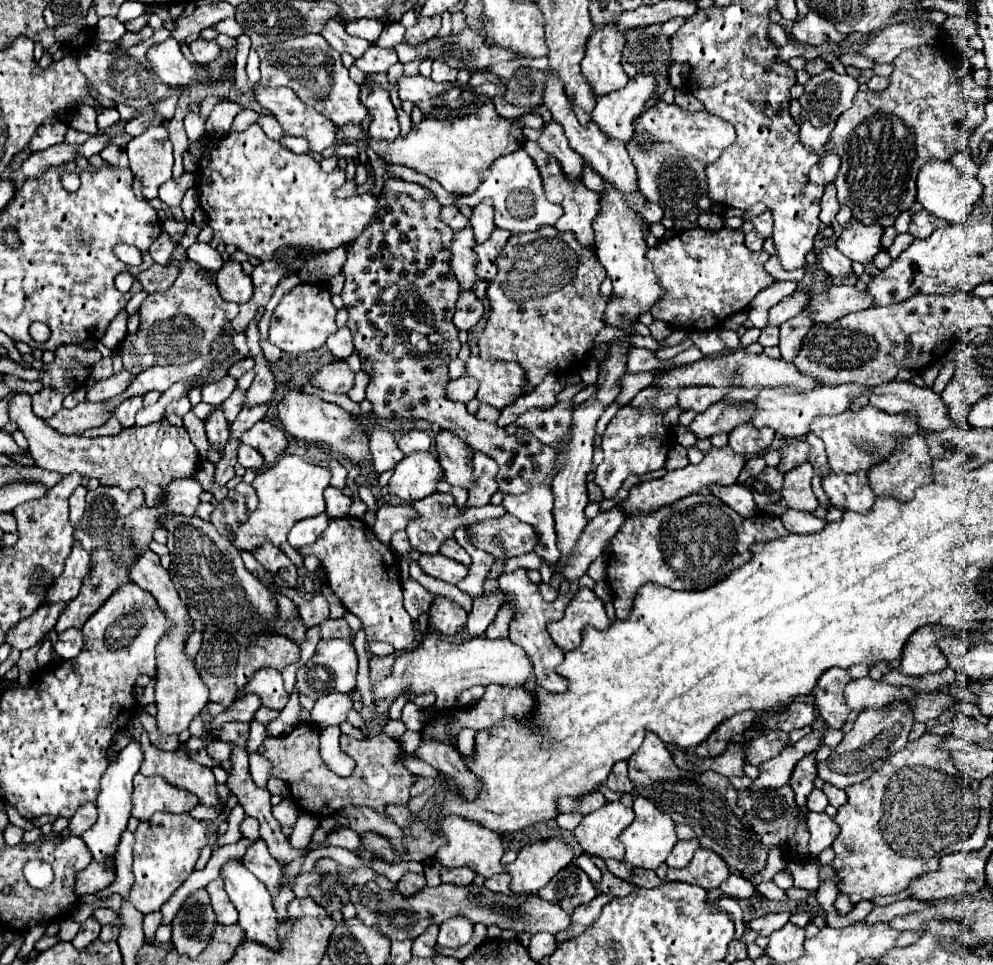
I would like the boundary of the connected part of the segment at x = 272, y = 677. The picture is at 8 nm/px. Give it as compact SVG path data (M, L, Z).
M260 669L258 673L254 673L244 691L262 697L262 705L270 709L284 709L288 701L284 679L276 669Z

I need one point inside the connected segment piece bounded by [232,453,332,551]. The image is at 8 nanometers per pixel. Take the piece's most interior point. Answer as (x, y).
(290, 490)

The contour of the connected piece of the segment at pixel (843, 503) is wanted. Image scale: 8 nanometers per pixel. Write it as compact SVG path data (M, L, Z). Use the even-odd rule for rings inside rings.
M858 471L858 473L830 473L828 477L822 479L822 489L830 497L830 503L840 509L850 509L858 513L868 513L874 505L874 491L868 485L868 473Z

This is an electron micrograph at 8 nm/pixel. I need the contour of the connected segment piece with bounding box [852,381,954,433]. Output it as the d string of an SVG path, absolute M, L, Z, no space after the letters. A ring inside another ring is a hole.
M890 381L884 385L874 387L872 397L858 399L852 409L872 403L872 407L888 411L888 413L912 413L918 417L918 427L926 433L932 431L946 431L954 427L954 421L948 415L946 405L942 403L940 395L934 393L930 387L916 387L914 383L906 381Z

